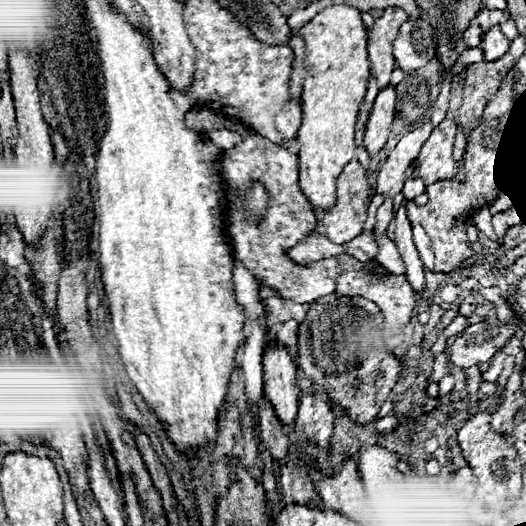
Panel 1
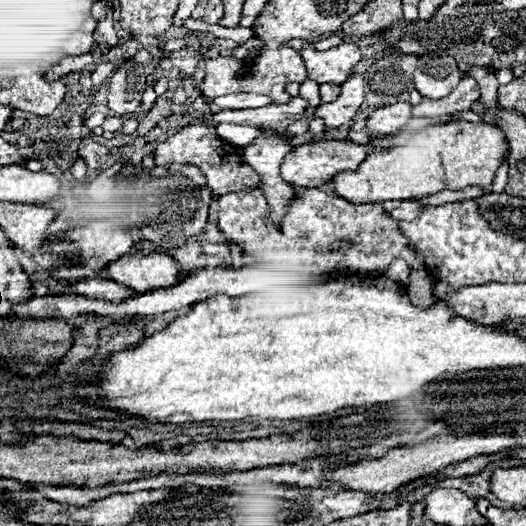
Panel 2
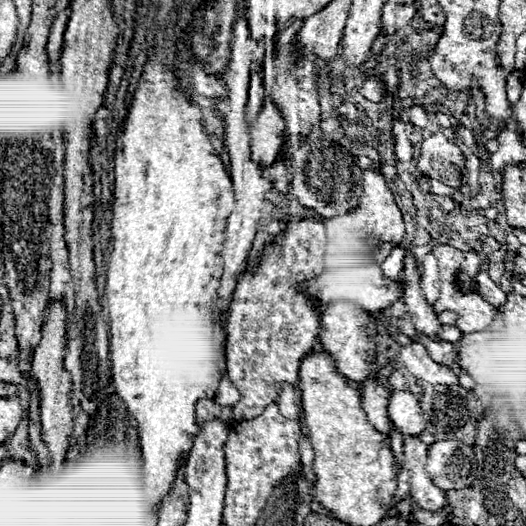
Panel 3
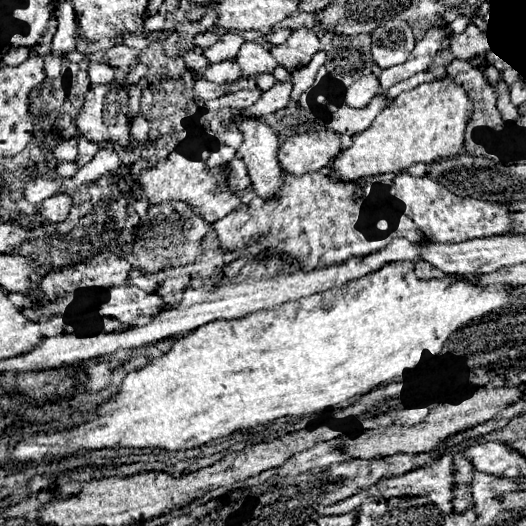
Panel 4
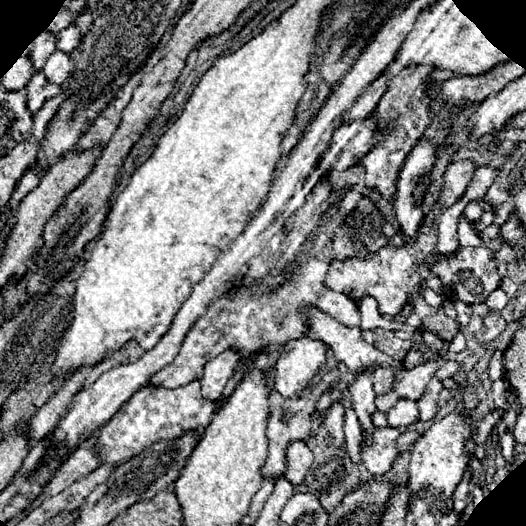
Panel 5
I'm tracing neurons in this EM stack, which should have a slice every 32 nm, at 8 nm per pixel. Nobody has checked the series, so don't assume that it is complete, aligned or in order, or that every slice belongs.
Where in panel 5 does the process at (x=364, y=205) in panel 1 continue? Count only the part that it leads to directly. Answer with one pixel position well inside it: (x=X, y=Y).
(x=300, y=359)

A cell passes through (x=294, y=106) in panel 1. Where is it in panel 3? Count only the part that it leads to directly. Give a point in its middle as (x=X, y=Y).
(x=286, y=406)

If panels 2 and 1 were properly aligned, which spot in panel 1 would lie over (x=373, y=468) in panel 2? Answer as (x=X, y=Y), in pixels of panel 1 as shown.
(x=40, y=217)

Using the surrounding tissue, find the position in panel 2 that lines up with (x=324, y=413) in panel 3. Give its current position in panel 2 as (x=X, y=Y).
(x=402, y=182)

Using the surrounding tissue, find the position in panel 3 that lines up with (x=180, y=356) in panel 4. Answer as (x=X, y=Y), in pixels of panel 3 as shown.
(x=207, y=164)

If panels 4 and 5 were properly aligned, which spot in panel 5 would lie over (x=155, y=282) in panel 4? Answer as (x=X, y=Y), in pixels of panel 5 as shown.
(x=336, y=186)

